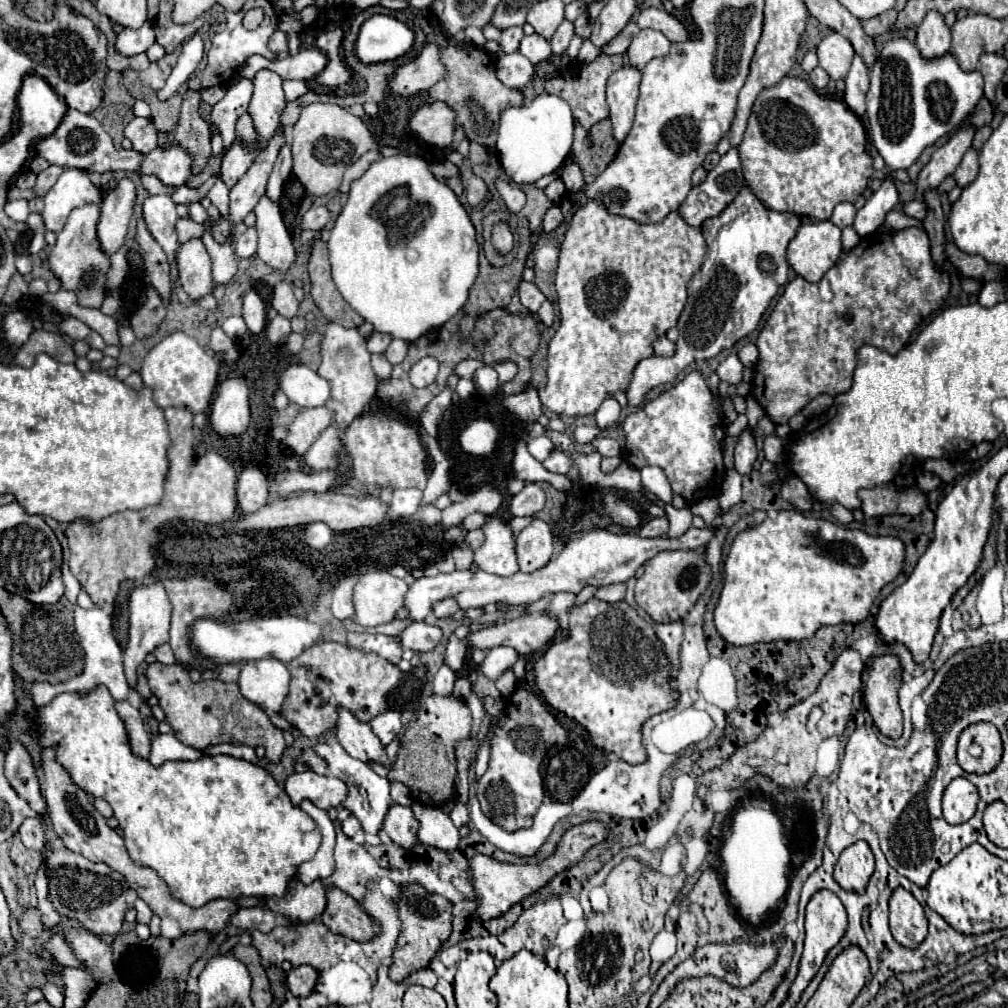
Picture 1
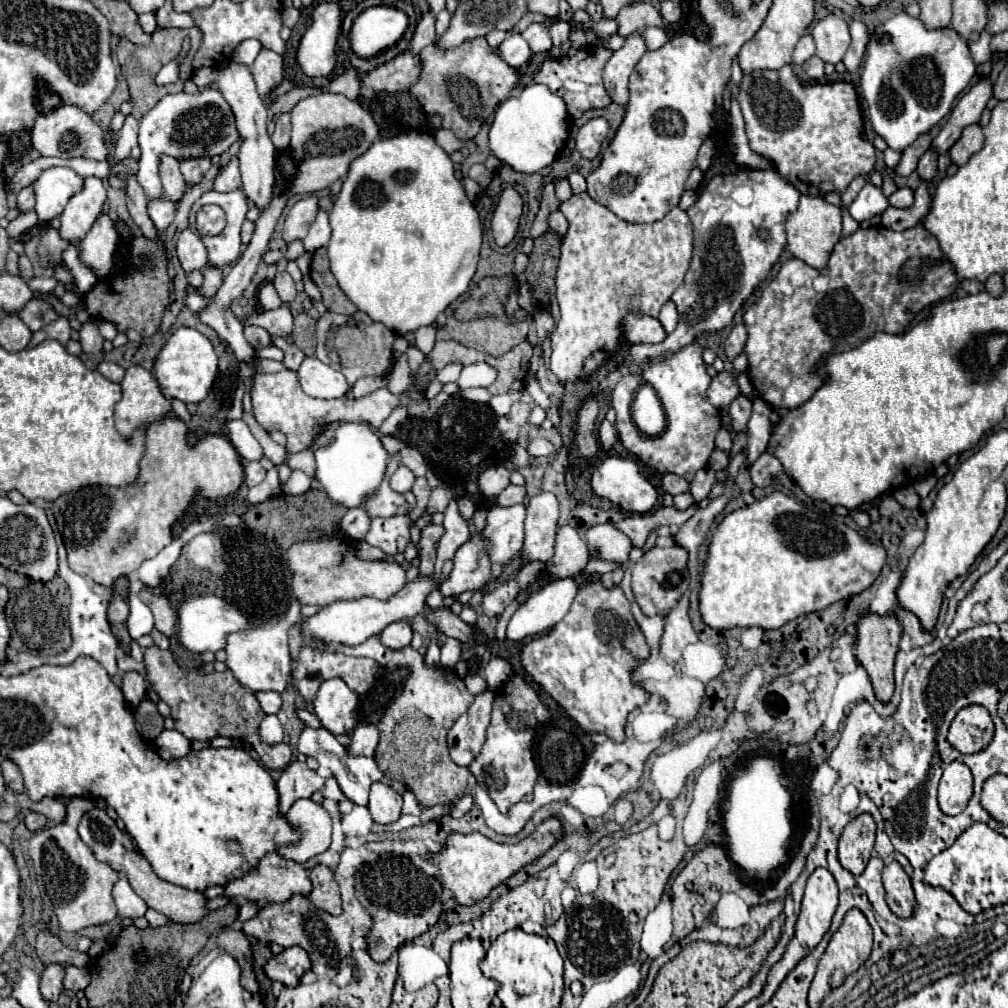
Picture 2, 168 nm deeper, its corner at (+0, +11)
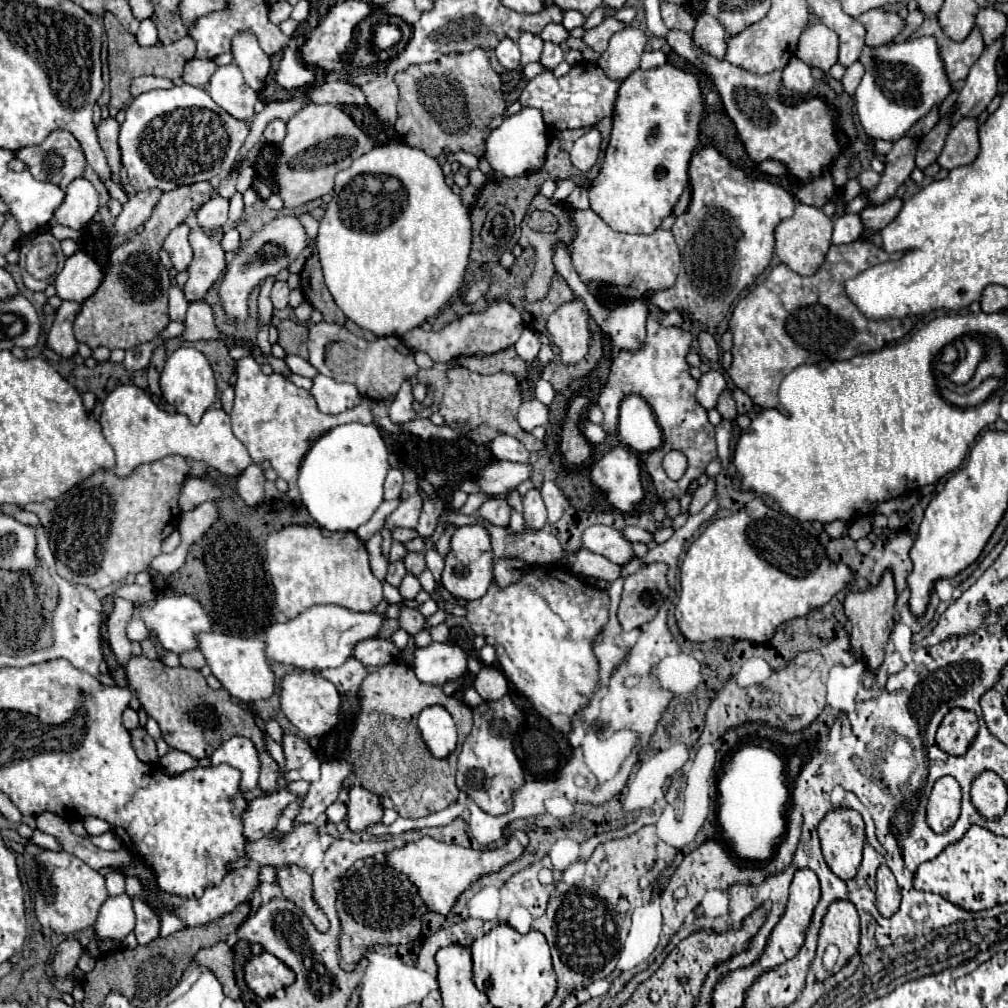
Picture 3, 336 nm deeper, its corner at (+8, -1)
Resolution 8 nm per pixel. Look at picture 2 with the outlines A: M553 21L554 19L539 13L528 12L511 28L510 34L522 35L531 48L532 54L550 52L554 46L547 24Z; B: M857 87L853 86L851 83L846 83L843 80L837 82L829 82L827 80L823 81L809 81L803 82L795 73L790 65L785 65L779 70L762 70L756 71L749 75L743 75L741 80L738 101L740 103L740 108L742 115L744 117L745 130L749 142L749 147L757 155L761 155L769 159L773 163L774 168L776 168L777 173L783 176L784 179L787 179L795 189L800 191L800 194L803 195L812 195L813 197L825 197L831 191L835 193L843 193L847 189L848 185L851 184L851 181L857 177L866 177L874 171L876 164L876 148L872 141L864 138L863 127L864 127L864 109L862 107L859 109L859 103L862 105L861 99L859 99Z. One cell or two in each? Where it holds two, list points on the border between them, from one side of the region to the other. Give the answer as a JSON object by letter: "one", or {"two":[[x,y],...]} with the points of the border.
{"A":{"two":[[546,24],[535,21],[519,33]]},"B":"one"}

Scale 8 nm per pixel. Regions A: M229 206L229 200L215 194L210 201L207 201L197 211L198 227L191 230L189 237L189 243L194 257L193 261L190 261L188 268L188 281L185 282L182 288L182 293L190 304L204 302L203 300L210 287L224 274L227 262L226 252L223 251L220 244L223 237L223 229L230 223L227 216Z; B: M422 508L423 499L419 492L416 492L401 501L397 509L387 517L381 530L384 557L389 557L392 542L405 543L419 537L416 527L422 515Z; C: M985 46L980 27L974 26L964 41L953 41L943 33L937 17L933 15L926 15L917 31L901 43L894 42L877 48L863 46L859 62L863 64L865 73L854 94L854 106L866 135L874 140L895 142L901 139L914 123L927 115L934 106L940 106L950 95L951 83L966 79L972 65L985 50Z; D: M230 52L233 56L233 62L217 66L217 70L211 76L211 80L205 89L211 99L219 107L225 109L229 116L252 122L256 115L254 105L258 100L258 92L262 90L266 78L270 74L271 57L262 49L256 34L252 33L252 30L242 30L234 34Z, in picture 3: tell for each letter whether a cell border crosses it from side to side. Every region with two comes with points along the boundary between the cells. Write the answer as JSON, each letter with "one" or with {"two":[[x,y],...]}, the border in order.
{"A":{"two":[[197,227],[206,230],[222,230]]},"B":{"two":[[415,530],[394,526],[390,530],[392,541]]},"C":{"two":[[907,39],[930,35],[936,41],[944,75],[950,84]]},"D":{"two":[[233,62],[240,70],[244,81],[257,92]]}}

